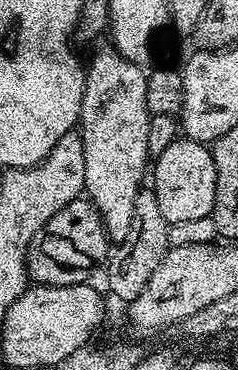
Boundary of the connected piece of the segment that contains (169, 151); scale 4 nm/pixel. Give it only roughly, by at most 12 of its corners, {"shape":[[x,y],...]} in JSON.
{"shape":[[205,142],[170,143],[150,185],[169,225],[211,217],[216,168]]}

